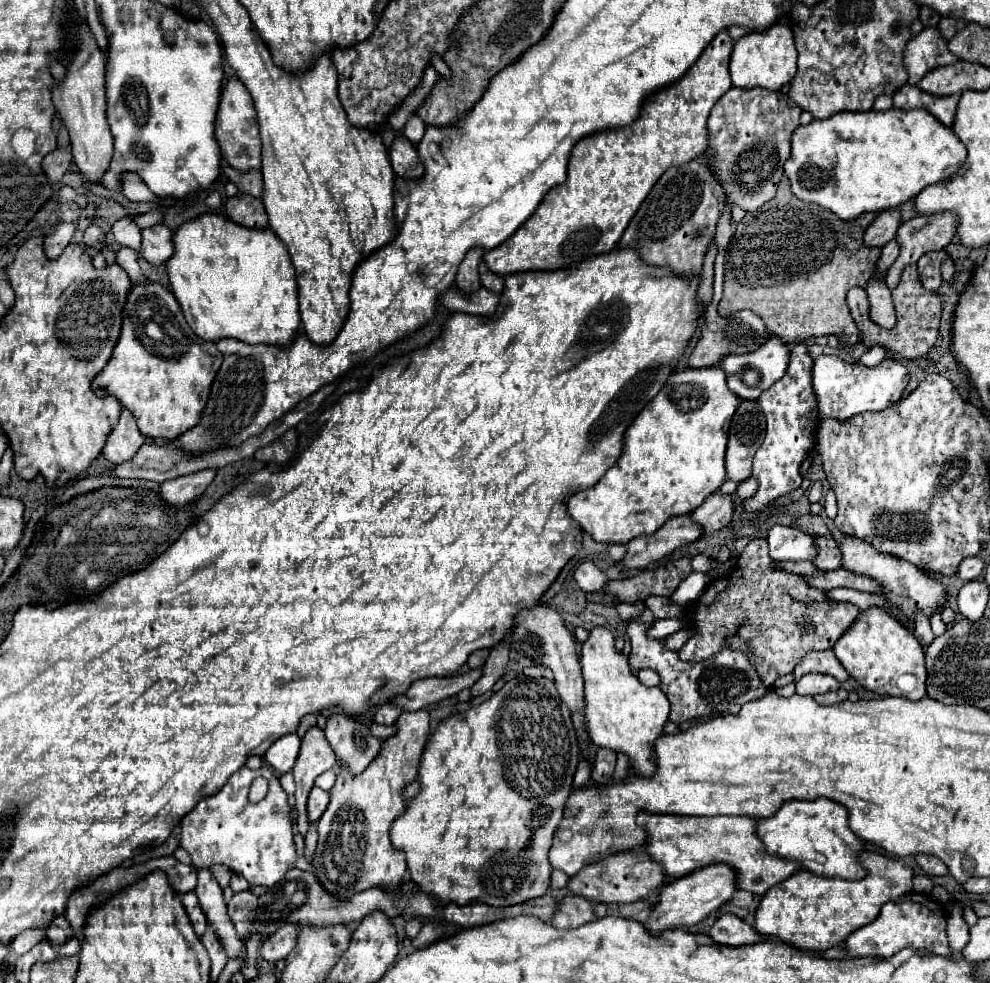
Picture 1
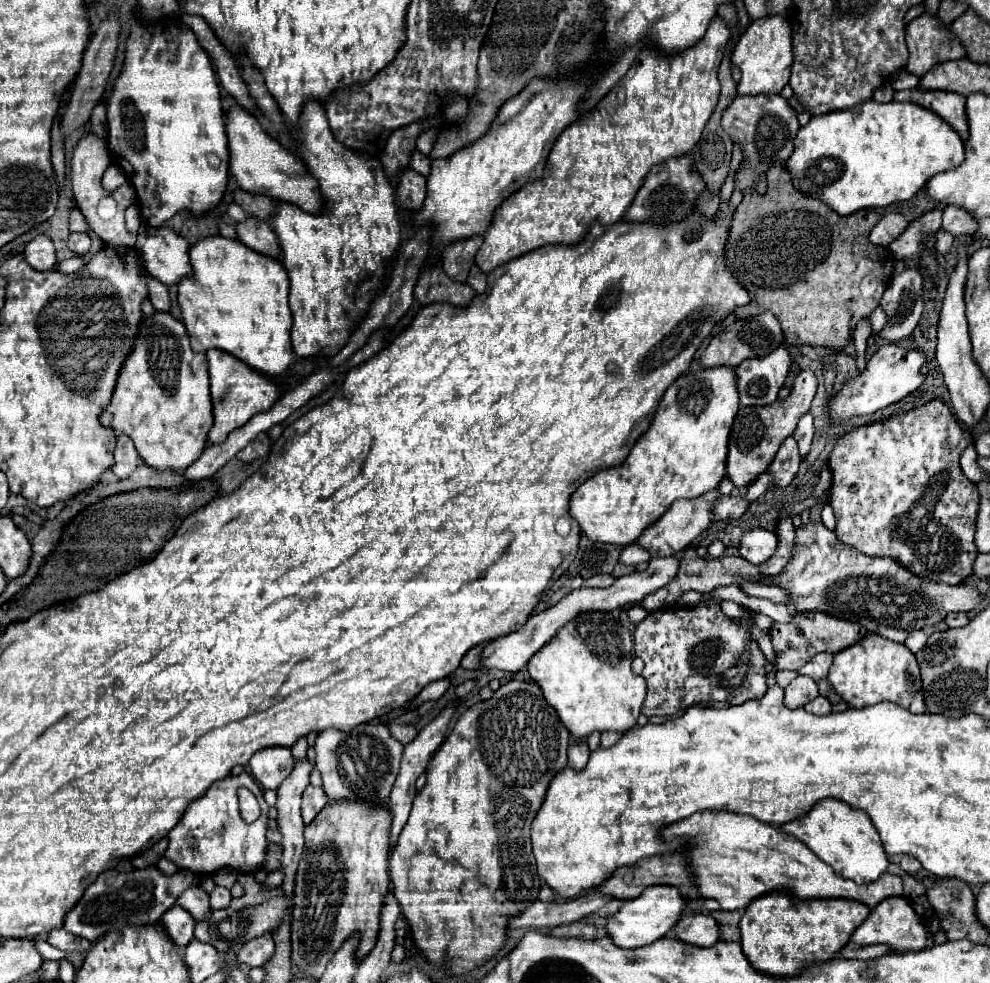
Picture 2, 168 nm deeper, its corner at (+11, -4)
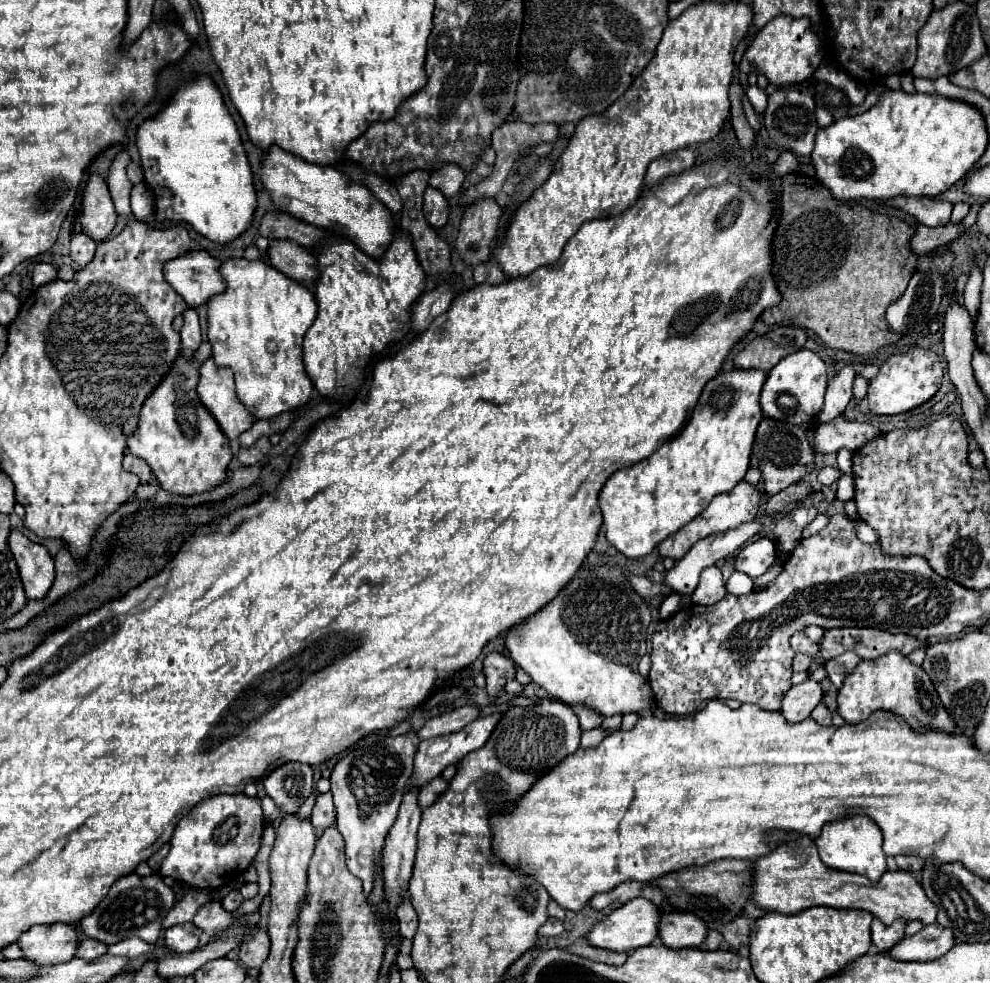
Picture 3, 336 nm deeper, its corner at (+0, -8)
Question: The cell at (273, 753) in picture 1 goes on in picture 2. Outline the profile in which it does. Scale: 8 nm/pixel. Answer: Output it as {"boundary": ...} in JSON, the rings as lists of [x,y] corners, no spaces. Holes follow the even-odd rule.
{"boundary":[[[270,747],[258,751],[250,759],[250,773],[264,789],[278,789],[294,769],[294,757],[286,747]]]}

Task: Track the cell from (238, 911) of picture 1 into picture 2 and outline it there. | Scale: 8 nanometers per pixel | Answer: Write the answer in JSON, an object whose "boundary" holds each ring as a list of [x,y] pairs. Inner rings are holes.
{"boundary":[[[216,887],[212,893],[210,893],[210,907],[212,909],[226,909],[230,905],[230,891],[226,887]]]}

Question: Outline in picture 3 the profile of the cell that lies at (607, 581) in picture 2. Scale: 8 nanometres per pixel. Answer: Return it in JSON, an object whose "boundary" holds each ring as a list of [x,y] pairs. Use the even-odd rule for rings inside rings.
{"boundary":[[[629,577],[629,585],[633,587],[633,591],[639,595],[639,597],[653,597],[653,595],[659,595],[659,587],[655,583],[651,583],[647,577]]]}

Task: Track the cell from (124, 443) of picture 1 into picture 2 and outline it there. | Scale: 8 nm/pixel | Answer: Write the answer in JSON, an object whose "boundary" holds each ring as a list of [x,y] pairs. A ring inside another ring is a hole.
{"boundary":[[[120,435],[118,437],[118,445],[116,445],[116,451],[114,451],[114,459],[116,459],[116,465],[112,467],[112,471],[120,479],[130,477],[130,473],[142,463],[140,461],[140,455],[138,455],[138,451],[134,447],[134,443],[126,435]]]}

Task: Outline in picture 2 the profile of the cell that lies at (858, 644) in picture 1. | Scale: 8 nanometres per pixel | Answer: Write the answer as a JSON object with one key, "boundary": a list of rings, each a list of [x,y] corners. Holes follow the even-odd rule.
{"boundary":[[[870,633],[854,647],[836,653],[828,681],[832,683],[834,691],[842,697],[842,701],[854,709],[874,705],[880,701],[892,701],[908,709],[910,713],[926,713],[920,671],[914,653],[910,653],[904,645],[882,639],[876,633]]]}

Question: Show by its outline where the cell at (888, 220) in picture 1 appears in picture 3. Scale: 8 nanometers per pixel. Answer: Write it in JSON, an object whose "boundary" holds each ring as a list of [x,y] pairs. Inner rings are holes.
{"boundary":[[[947,223],[945,227],[939,227],[939,229],[919,225],[911,237],[911,249],[921,255],[927,251],[933,251],[935,247],[953,243],[955,239],[959,239],[959,233],[961,233],[961,225]]]}

